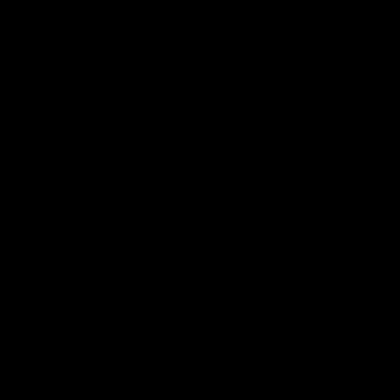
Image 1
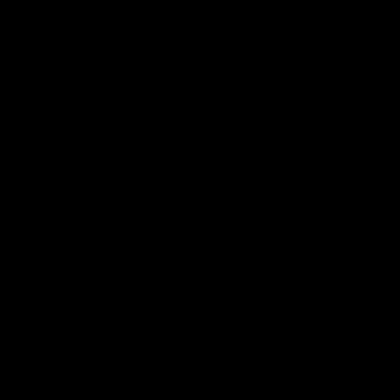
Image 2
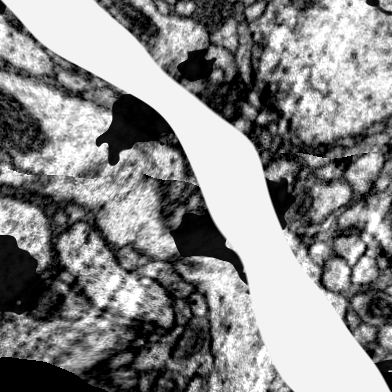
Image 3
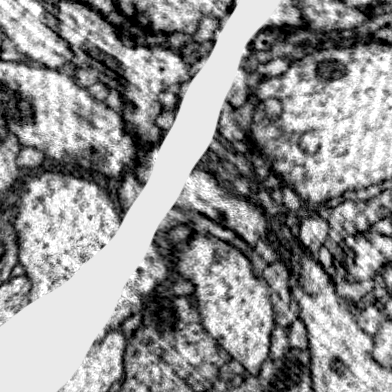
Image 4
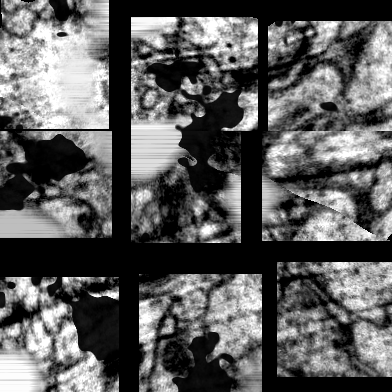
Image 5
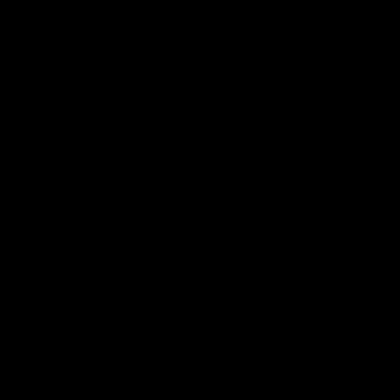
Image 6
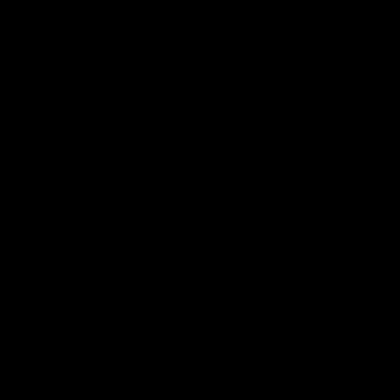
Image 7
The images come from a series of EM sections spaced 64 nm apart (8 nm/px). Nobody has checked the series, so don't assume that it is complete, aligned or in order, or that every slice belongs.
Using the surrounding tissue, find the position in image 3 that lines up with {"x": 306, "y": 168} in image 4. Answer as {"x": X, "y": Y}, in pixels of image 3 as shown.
{"x": 300, "y": 108}

